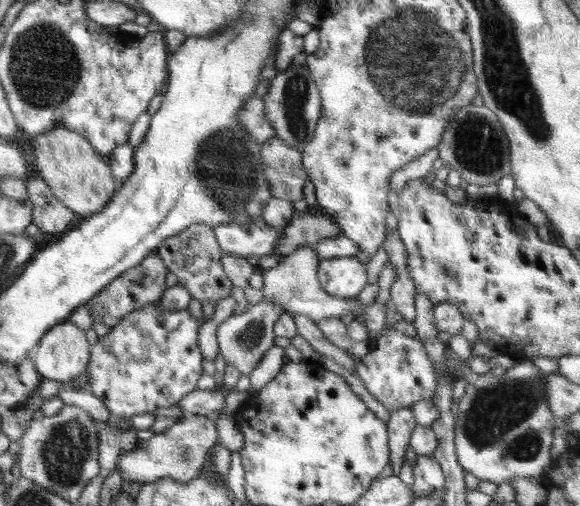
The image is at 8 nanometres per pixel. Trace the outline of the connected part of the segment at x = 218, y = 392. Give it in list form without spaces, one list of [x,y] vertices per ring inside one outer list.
[[[221,389],[194,391],[185,395],[176,405],[187,415],[211,416],[225,407],[225,393]]]

